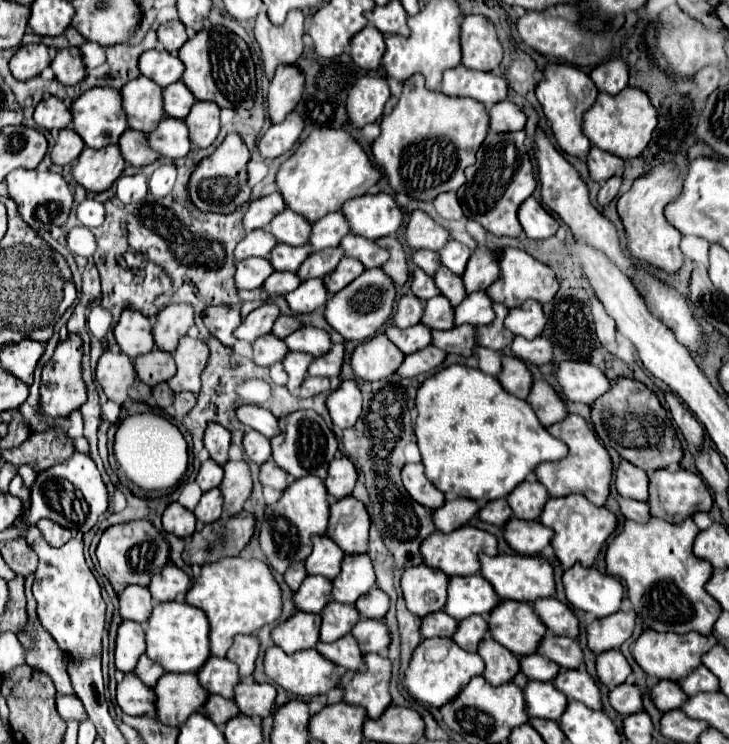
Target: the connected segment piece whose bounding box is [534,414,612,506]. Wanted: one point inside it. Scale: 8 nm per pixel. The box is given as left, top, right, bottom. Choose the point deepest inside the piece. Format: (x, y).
(587, 469)

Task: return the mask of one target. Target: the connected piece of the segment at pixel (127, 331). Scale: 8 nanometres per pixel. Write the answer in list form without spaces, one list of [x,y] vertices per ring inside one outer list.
[[[124,310],[120,322],[114,328],[116,344],[124,354],[130,358],[142,356],[154,348],[152,340],[152,326],[146,316],[136,310]]]

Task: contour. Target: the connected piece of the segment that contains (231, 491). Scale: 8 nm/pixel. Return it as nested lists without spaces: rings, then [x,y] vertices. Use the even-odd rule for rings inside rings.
[[[244,460],[224,464],[224,480],[218,486],[224,498],[224,514],[238,514],[244,508],[244,502],[252,494],[250,468]]]

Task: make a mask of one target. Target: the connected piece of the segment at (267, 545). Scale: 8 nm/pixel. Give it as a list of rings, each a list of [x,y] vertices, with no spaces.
[[[304,476],[294,480],[284,492],[282,498],[266,506],[264,522],[260,522],[260,548],[268,558],[268,566],[276,572],[284,572],[294,560],[302,562],[312,552],[312,534],[326,534],[328,524],[328,492],[324,488],[324,482],[318,476]]]

